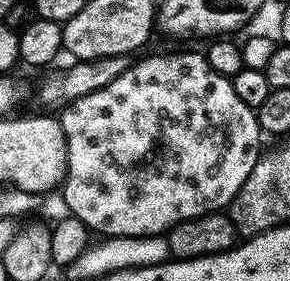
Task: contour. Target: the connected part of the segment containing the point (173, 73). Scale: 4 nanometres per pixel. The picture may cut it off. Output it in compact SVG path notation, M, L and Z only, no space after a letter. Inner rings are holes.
M160 53L157 57L144 57L141 61L133 60L114 83L106 83L98 91L90 91L90 95L82 95L82 99L74 99L59 114L58 120L62 131L66 135L66 151L68 152L68 174L64 177L62 192L64 192L64 205L69 214L77 217L93 233L104 233L105 238L110 237L159 237L167 234L178 223L186 219L201 217L207 213L218 213L227 210L232 200L238 195L242 183L254 171L260 162L262 150L260 140L262 134L260 124L256 118L256 111L246 107L242 99L238 99L231 80L216 73L210 67L207 56L200 53Z

